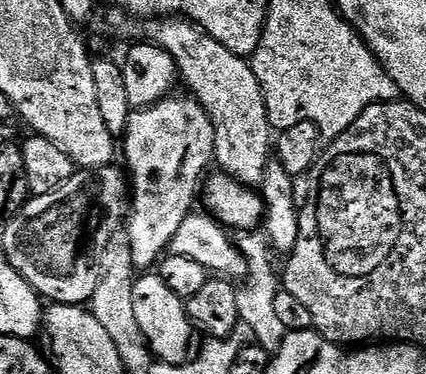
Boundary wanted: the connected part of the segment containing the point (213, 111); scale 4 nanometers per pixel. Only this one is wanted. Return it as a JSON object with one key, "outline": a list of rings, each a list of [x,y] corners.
{"outline":[[[157,17],[145,27],[144,38],[156,47],[163,48],[173,55],[183,83],[190,87],[192,96],[201,102],[213,126],[213,158],[216,166],[234,179],[246,185],[260,185],[265,180],[265,166],[271,161],[271,148],[275,143],[274,128],[269,126],[267,105],[263,97],[263,89],[255,77],[248,58],[231,53],[227,45],[215,41],[211,33],[207,33],[197,23],[184,17]]]}

